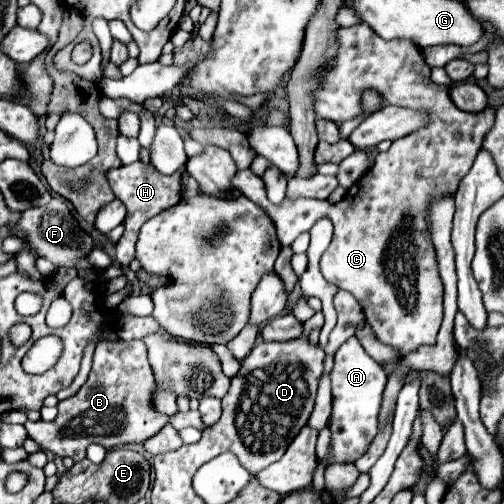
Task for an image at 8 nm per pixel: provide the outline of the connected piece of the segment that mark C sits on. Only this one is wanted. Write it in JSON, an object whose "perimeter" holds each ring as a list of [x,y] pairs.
{"perimeter":[[[357,24],[357,26],[351,26],[351,28],[341,28],[341,32],[339,32],[339,54],[337,54],[337,62],[335,62],[335,64],[331,66],[331,70],[325,74],[323,84],[321,84],[319,90],[317,90],[317,98],[315,98],[315,112],[317,112],[317,116],[319,116],[319,118],[329,118],[329,120],[333,120],[333,122],[337,122],[337,124],[339,124],[339,122],[345,122],[345,120],[357,116],[357,114],[361,112],[359,102],[361,102],[361,92],[363,92],[363,88],[375,88],[375,90],[379,90],[379,94],[383,96],[383,106],[395,104],[395,106],[407,106],[407,108],[417,108],[417,110],[423,108],[423,110],[429,110],[429,112],[431,112],[431,122],[429,122],[425,128],[421,128],[421,130],[417,130],[417,132],[413,132],[413,134],[409,134],[409,136],[405,136],[405,138],[401,138],[401,140],[395,140],[387,152],[377,154],[373,166],[369,168],[369,174],[365,172],[365,176],[361,176],[361,178],[347,190],[345,198],[343,198],[341,202],[337,202],[337,204],[329,204],[327,200],[309,200],[309,198],[289,200],[287,196],[285,196],[285,200],[283,200],[281,204],[271,204],[271,202],[267,200],[267,190],[265,190],[263,178],[257,176],[255,172],[251,172],[249,168],[247,168],[247,170],[239,170],[239,172],[233,176],[233,180],[231,180],[231,184],[233,184],[241,194],[245,194],[249,200],[253,200],[255,204],[259,204],[259,208],[265,208],[267,216],[273,220],[273,224],[275,224],[275,228],[277,228],[277,236],[279,236],[279,242],[281,242],[283,246],[289,246],[301,232],[311,230],[313,222],[319,220],[319,218],[323,218],[323,216],[327,216],[327,218],[333,222],[333,226],[335,226],[333,240],[331,240],[329,248],[327,248],[327,250],[323,252],[323,256],[321,256],[321,272],[323,272],[325,280],[331,282],[331,284],[335,284],[335,286],[339,286],[341,290],[351,292],[351,294],[357,298],[357,302],[363,306],[365,320],[367,320],[367,324],[373,328],[375,336],[377,336],[383,344],[393,346],[401,356],[405,356],[407,352],[413,352],[413,350],[415,350],[417,346],[421,346],[421,344],[435,344],[435,336],[437,336],[437,332],[439,332],[441,318],[443,318],[443,282],[441,282],[441,276],[439,276],[437,250],[435,250],[435,246],[433,246],[431,228],[429,228],[429,220],[427,220],[427,212],[429,212],[431,200],[437,200],[437,198],[443,198],[443,196],[453,196],[453,194],[457,192],[457,184],[459,184],[459,182],[463,180],[463,176],[469,172],[469,168],[471,168],[477,152],[481,150],[481,144],[483,144],[485,134],[493,128],[493,122],[495,122],[495,110],[493,110],[491,106],[487,106],[483,112],[463,112],[463,110],[459,110],[459,108],[449,100],[447,88],[445,88],[445,86],[439,86],[439,84],[433,84],[431,78],[429,78],[429,74],[431,74],[431,68],[425,64],[421,50],[419,50],[413,42],[409,42],[409,40],[383,40],[381,36],[377,36],[377,34],[369,28],[369,24]]]}

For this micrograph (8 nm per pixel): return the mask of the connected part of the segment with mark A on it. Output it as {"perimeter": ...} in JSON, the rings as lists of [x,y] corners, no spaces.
{"perimeter":[[[351,336],[335,352],[335,364],[331,370],[331,390],[333,390],[333,422],[331,428],[331,460],[333,462],[355,462],[365,454],[365,448],[373,442],[377,434],[377,414],[381,406],[381,394],[387,384],[387,374],[381,364],[377,364],[361,346],[361,342]]]}

